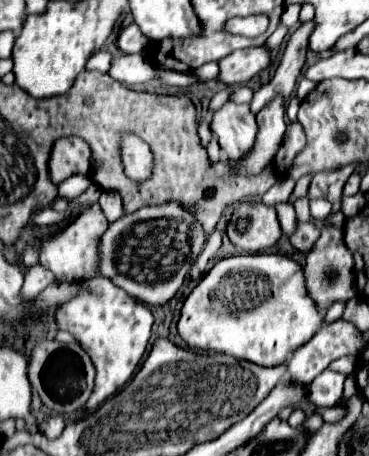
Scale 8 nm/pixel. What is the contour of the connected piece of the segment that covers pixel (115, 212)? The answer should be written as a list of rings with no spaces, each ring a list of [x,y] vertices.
[[[102,192],[100,196],[100,206],[106,214],[106,218],[112,222],[112,220],[118,220],[122,214],[124,214],[124,202],[122,202],[122,196],[116,194],[116,192]]]

